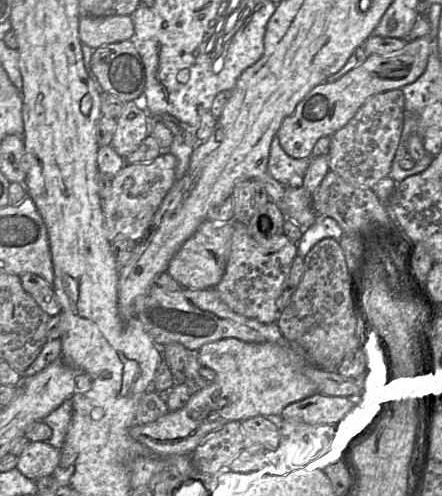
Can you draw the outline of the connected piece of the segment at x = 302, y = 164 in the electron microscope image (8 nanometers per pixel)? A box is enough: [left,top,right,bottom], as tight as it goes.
[268,135,310,187]

